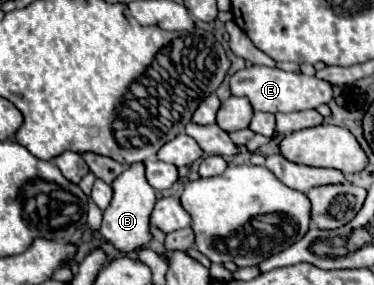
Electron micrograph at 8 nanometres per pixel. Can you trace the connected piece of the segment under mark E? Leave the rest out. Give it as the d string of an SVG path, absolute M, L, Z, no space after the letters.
M248 66L238 70L230 78L230 90L234 96L246 96L254 110L260 112L296 112L318 108L320 104L328 104L332 100L332 84L320 80L316 76L306 76L302 72L284 72L278 68L266 66Z

